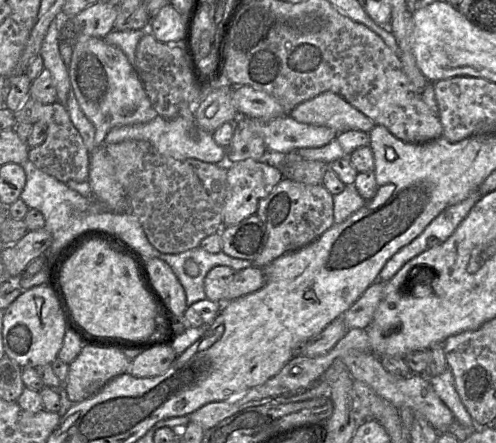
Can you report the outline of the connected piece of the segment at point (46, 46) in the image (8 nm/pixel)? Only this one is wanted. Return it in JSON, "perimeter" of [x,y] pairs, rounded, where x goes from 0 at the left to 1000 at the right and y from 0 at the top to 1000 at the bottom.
{"perimeter":[[[125,34],[103,52],[91,81],[81,124],[87,131],[91,153],[103,163],[111,181],[115,230],[135,246],[137,210],[145,194],[137,151],[131,147],[119,113],[119,74],[125,56]]]}

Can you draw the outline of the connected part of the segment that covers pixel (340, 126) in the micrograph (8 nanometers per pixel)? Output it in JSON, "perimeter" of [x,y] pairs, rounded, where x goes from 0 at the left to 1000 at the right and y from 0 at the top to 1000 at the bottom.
{"perimeter":[[[663,205],[601,235],[585,260],[599,275],[659,287],[681,300],[700,293],[742,300],[756,284],[694,221]]]}

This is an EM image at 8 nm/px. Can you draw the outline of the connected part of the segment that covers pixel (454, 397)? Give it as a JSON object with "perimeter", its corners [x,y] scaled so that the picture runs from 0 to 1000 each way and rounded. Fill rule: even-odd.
{"perimeter":[[[905,826],[883,849],[855,847],[863,853],[883,896],[913,932],[919,948],[942,964],[960,962],[919,883],[915,849]]]}

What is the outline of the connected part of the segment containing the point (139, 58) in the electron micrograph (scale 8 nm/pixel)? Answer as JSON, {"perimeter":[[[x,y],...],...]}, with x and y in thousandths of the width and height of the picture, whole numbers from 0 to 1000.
{"perimeter":[[[296,68],[274,108],[272,158],[317,260],[335,269],[347,269],[359,262],[363,235],[371,230],[391,239],[393,248],[393,239],[401,235],[427,201],[421,174],[413,172],[403,158],[393,135],[389,113],[377,93],[365,93],[357,99],[329,97],[319,93],[302,72],[296,72]]]}

